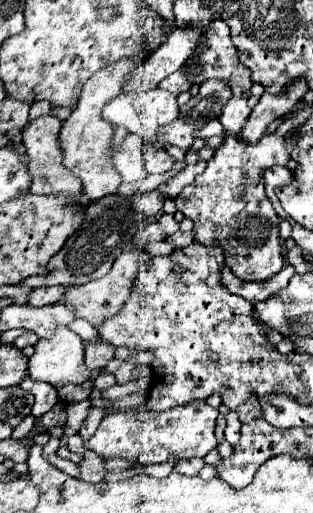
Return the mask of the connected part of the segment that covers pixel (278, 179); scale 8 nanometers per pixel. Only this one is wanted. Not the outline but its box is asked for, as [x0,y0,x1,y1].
[263,166,293,219]

